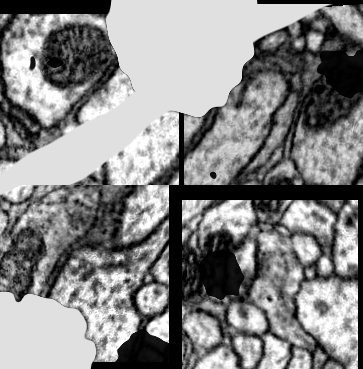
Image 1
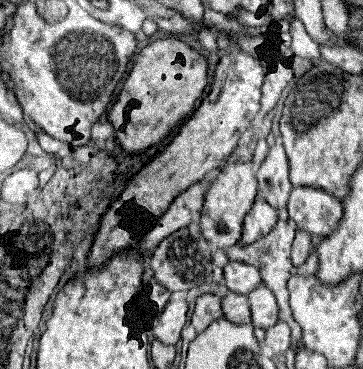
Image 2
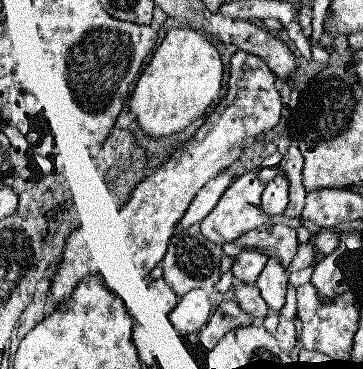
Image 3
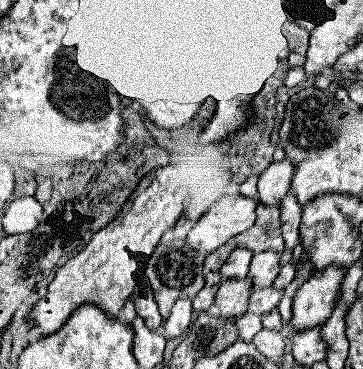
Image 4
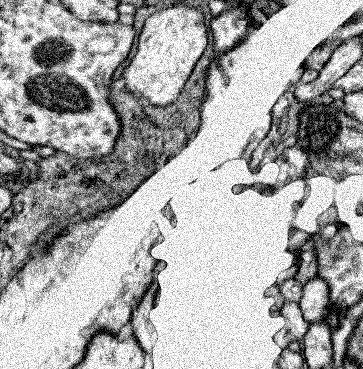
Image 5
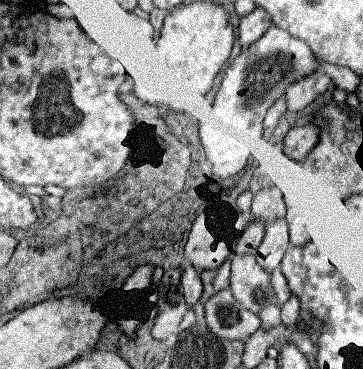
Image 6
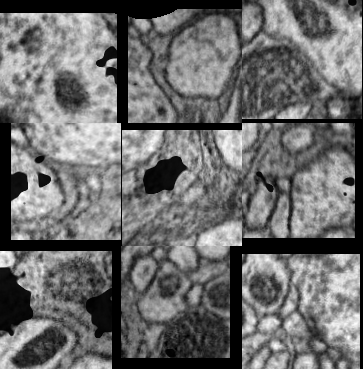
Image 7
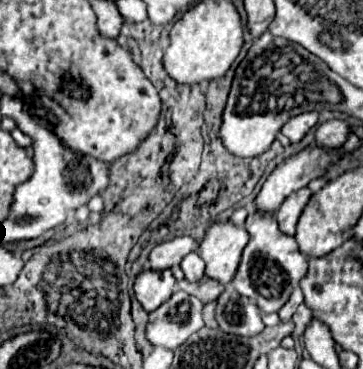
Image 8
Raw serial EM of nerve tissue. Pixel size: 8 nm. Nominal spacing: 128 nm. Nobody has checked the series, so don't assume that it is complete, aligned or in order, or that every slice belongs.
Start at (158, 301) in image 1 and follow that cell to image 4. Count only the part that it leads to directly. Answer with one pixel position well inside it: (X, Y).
(147, 306)

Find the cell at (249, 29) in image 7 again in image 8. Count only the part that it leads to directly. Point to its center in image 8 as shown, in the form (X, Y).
(261, 9)

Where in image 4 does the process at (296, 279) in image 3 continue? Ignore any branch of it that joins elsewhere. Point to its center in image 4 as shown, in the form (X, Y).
(263, 301)

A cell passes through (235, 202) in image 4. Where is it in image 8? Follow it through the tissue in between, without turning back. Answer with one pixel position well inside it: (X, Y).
(223, 248)

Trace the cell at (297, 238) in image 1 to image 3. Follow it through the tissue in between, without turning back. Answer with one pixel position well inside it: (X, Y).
(303, 261)

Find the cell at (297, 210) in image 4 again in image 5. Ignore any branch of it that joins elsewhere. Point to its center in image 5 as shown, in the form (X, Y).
(308, 272)

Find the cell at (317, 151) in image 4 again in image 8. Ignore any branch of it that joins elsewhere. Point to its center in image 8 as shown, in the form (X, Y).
(329, 220)

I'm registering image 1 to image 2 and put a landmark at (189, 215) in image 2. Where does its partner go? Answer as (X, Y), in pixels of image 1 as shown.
(187, 243)

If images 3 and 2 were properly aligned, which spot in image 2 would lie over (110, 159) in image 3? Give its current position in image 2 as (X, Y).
(104, 163)

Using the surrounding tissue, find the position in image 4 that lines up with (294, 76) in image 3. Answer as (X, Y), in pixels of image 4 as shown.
(284, 85)

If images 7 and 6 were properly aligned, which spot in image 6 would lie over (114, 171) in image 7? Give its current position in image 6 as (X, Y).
(87, 192)

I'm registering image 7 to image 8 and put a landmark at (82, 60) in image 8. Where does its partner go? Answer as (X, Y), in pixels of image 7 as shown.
(78, 69)

